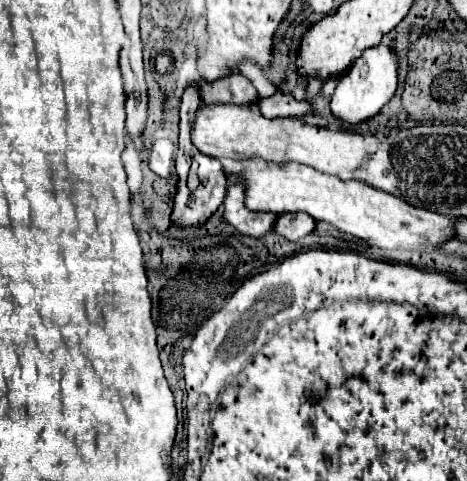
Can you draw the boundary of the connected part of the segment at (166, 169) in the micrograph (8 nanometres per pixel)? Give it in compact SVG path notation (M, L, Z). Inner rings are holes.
M158 138L152 142L152 148L148 150L148 168L162 176L168 178L174 170L174 144L170 140Z

